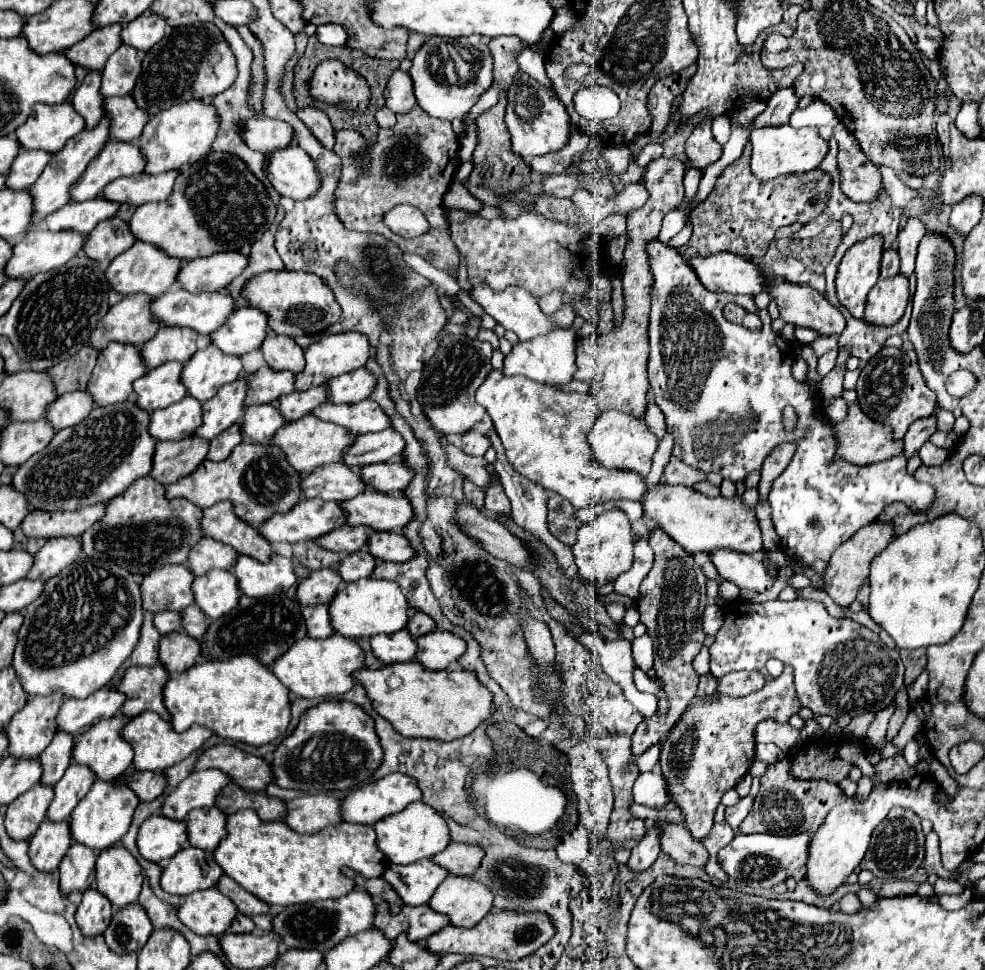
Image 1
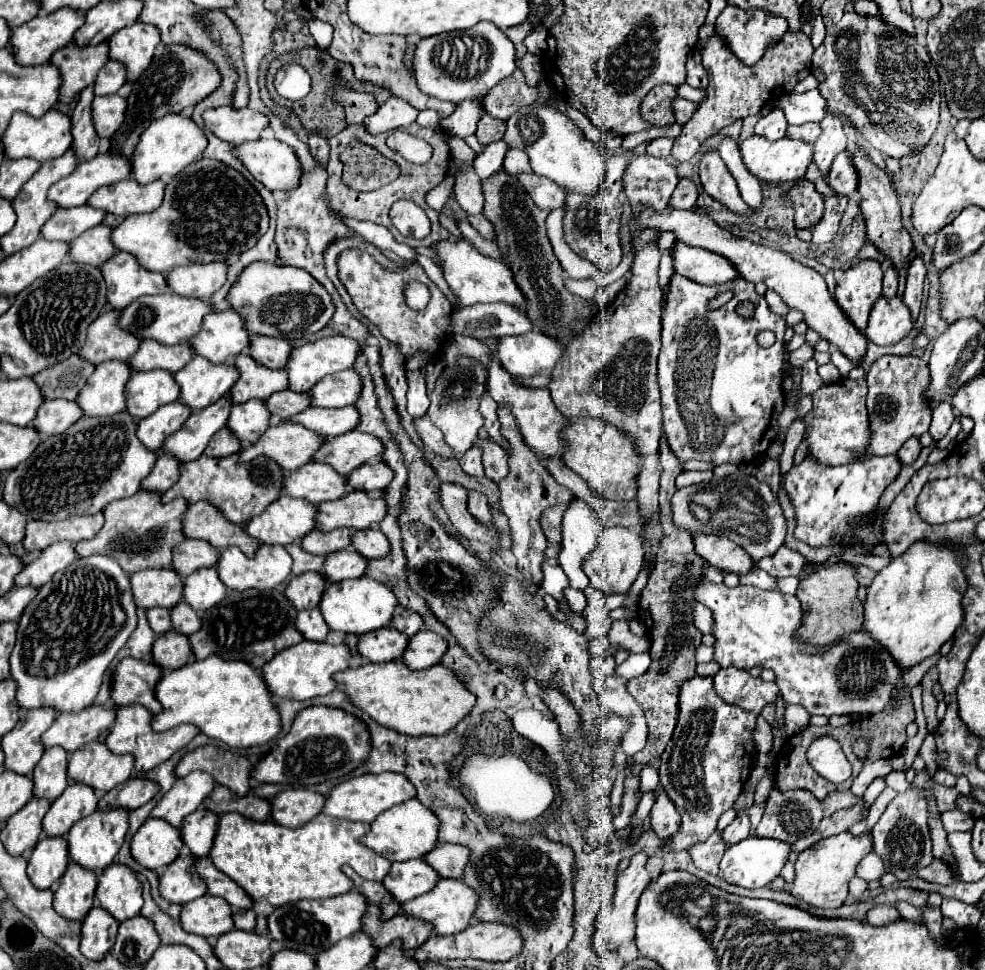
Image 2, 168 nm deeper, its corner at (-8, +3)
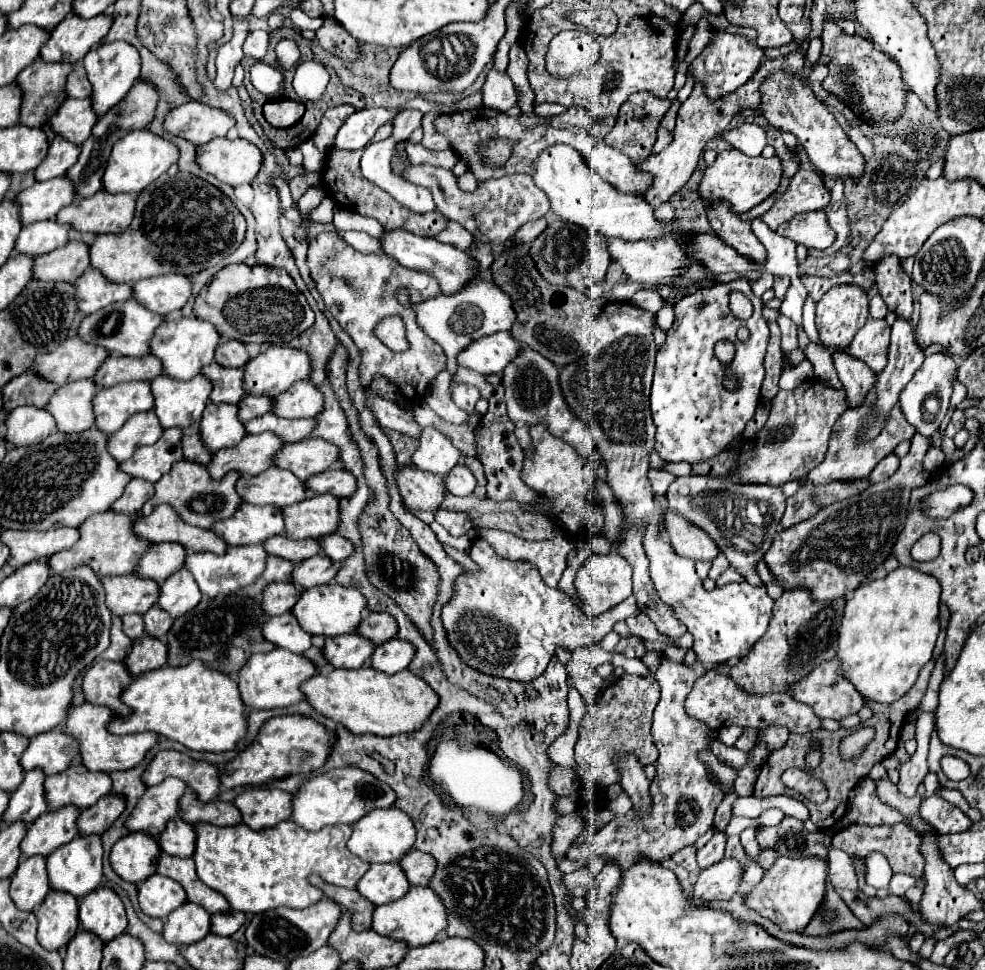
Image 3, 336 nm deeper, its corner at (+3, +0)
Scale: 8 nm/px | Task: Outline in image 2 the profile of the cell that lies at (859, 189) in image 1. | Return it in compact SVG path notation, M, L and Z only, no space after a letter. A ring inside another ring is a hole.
M846 151L836 155L826 181L838 195L852 195L856 191L856 169L852 167L850 155Z

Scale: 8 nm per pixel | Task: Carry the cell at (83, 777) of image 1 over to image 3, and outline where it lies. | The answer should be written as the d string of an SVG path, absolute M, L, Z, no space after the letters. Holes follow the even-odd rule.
M73 806L57 810L57 814L41 814L27 828L27 836L21 842L21 852L25 856L49 856L61 844L73 840L77 836L77 814L79 810L73 810Z

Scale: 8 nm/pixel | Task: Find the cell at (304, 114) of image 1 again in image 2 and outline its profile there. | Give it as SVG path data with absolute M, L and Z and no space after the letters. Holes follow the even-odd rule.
M310 135L308 139L308 147L310 151L314 153L312 157L320 163L320 165L326 165L328 163L328 139L324 139L322 135Z

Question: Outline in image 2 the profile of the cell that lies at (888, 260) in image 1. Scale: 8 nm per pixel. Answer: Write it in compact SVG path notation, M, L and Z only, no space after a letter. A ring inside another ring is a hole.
M882 261L882 271L884 271L882 295L884 297L894 297L896 289L898 289L898 273L896 273L896 269L888 261Z

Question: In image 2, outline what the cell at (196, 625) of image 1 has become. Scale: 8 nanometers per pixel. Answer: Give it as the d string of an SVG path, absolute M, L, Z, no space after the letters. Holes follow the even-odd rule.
M180 601L178 605L174 605L170 609L170 619L172 619L172 627L176 631L180 631L182 635L192 635L192 633L196 633L200 629L198 615L184 601Z

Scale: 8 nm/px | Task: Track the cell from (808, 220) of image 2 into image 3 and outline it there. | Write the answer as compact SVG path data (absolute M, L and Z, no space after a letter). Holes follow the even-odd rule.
M823 210L801 212L801 214L793 216L791 220L787 220L785 224L781 224L777 228L777 234L785 236L797 244L803 244L807 248L817 248L817 250L831 246L835 240L835 232L829 228Z

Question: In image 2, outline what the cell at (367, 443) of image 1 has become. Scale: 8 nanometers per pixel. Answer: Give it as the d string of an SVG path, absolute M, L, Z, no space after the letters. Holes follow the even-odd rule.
M348 431L344 435L326 439L320 449L312 455L312 461L330 465L336 473L348 475L356 467L380 459L382 443L374 435L360 431Z

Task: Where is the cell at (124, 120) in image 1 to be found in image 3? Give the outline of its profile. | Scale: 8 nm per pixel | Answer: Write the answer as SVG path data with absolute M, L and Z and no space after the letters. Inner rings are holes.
M67 98L67 102L63 102L57 114L51 118L51 128L55 130L55 134L65 136L73 144L83 144L85 138L89 138L95 122L97 114L89 98L87 100Z

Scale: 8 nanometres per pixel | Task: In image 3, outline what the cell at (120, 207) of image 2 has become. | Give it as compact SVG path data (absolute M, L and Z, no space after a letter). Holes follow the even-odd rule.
M99 190L89 198L77 198L57 214L57 222L71 224L79 232L123 232L133 220L137 196Z

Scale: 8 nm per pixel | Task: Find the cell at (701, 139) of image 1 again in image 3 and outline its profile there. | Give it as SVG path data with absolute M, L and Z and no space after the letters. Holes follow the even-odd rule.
M721 202L721 206L709 206L707 218L711 222L711 228L715 234L729 246L733 246L739 254L765 262L765 248L757 240L757 236L751 230L751 222L745 222L741 214L733 214L729 210L729 202Z

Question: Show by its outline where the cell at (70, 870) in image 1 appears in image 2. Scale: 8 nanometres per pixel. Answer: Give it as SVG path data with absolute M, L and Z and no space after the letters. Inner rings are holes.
M68 865L60 879L60 887L54 893L54 911L68 921L82 923L82 919L94 907L94 891L96 875L88 875L88 871Z

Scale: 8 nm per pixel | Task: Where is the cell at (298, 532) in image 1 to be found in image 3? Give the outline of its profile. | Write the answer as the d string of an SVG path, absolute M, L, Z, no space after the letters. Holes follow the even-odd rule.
M243 502L233 518L221 520L211 528L229 546L239 544L263 544L267 538L285 530L283 510L277 506L257 506Z

